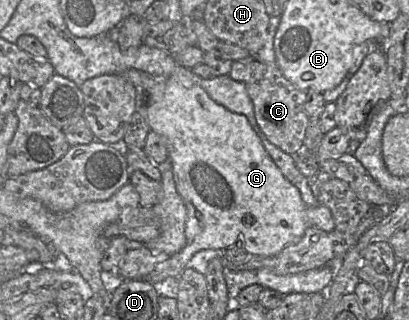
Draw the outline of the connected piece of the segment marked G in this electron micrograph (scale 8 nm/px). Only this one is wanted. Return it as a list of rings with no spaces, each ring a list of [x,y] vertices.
[[[169,77],[166,80],[154,84],[148,90],[146,120],[150,130],[165,140],[176,190],[187,210],[186,245],[167,260],[158,263],[146,280],[154,284],[169,277],[179,277],[188,261],[200,250],[225,251],[237,247],[248,255],[272,256],[298,242],[309,227],[307,206],[299,189],[285,178],[269,156],[246,116],[218,104],[199,86],[188,88],[177,78]]]

